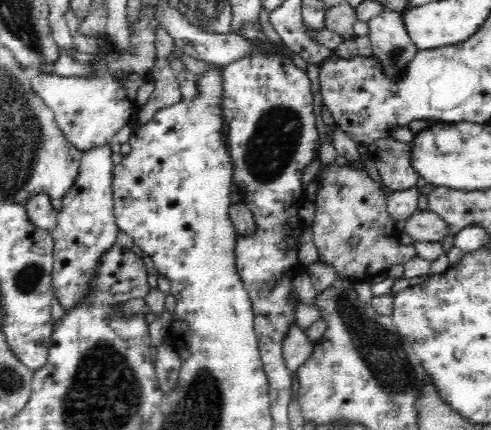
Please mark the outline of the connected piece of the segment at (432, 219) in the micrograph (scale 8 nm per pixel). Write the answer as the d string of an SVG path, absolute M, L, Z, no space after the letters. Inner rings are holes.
M417 210L405 221L404 231L413 241L440 242L448 236L447 225L435 212Z

